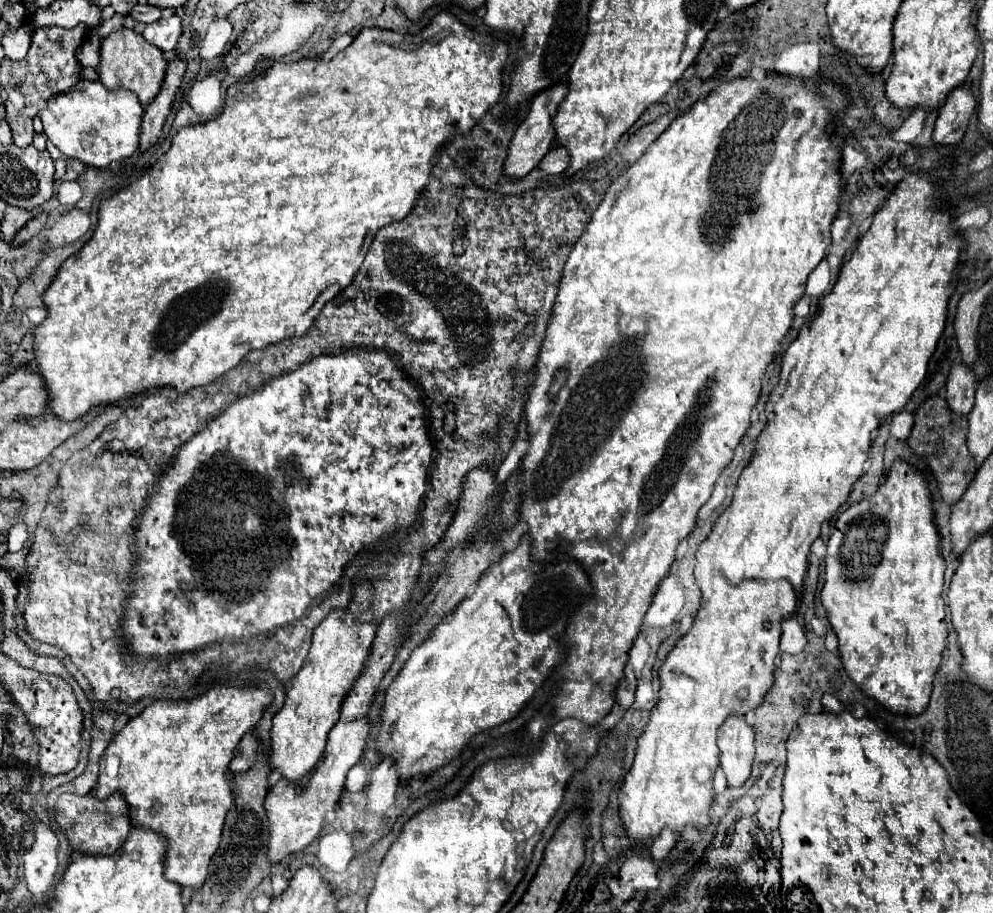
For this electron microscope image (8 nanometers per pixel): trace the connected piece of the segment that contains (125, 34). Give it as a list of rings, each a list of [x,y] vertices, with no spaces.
[[[118,29],[114,33],[110,33],[100,47],[100,65],[96,67],[98,79],[102,85],[106,85],[108,89],[116,89],[116,87],[124,87],[130,89],[138,95],[142,105],[148,105],[160,91],[162,81],[164,81],[164,73],[166,73],[166,59],[162,57],[162,51],[156,49],[156,45],[148,43],[140,33],[134,33],[132,29]]]

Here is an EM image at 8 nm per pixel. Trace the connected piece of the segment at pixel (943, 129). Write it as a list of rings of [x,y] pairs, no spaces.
[[[962,85],[950,93],[938,111],[936,129],[932,135],[934,145],[956,145],[962,141],[968,121],[976,109],[970,85]]]

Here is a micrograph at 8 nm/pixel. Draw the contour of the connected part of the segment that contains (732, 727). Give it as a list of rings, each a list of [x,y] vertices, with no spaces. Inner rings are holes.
[[[742,715],[728,717],[718,729],[720,765],[730,787],[742,787],[752,771],[754,729]]]

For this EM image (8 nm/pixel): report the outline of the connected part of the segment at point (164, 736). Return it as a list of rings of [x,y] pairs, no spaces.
[[[214,685],[192,701],[154,701],[136,719],[114,735],[106,755],[100,759],[96,797],[100,801],[120,793],[130,807],[130,825],[148,827],[166,839],[166,879],[180,887],[200,889],[208,875],[208,865],[218,849],[224,817],[234,803],[234,775],[228,769],[240,739],[256,727],[264,709],[272,701],[272,691],[260,685]]]

